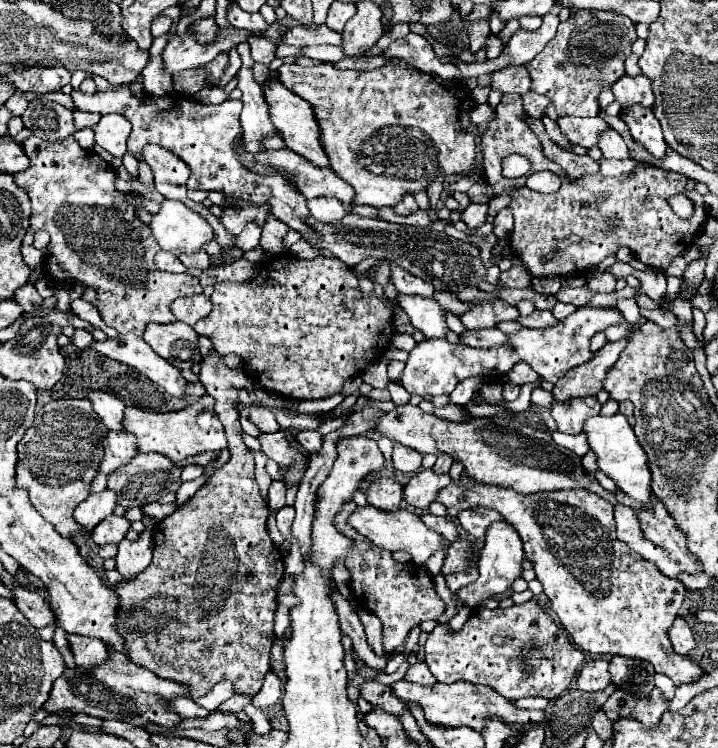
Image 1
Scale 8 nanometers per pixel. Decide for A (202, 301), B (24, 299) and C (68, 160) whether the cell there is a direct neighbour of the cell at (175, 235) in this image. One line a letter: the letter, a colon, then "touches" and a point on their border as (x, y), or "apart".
A: apart
B: apart
C: touches (154, 238)

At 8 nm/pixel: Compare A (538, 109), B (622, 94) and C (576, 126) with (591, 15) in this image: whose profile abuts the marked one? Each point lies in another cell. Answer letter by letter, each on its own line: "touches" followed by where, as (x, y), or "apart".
A: touches (542, 94)
B: touches (617, 79)
C: touches (578, 116)

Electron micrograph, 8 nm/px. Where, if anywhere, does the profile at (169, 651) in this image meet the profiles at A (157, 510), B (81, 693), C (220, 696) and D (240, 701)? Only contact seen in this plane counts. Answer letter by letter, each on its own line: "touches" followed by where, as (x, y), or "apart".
A: touches (167, 515)
B: touches (157, 675)
C: touches (216, 683)
D: touches (244, 693)

